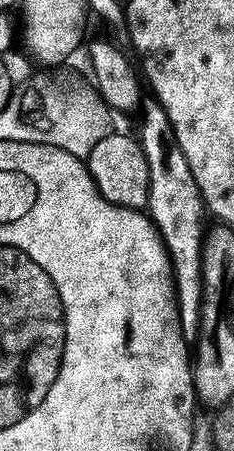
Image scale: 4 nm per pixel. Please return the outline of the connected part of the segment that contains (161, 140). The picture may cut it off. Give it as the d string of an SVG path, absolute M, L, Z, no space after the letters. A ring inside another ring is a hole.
M147 96L142 99L142 110L143 123L139 126L137 137L149 164L149 196L146 209L164 246L167 247L167 257L171 260L175 301L179 304L179 323L183 325L184 335L195 336L199 332L199 316L203 313L203 198L199 194L197 180L193 180L193 172L189 172L185 152L181 152L177 144L165 108L154 96Z

